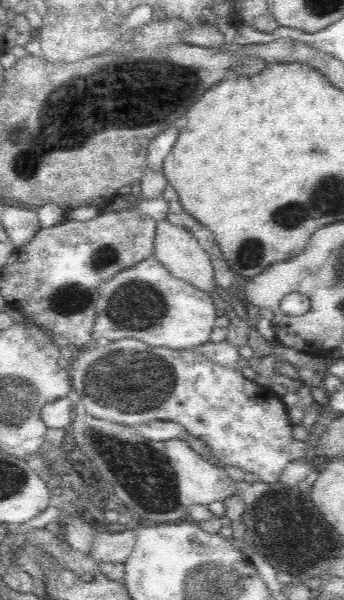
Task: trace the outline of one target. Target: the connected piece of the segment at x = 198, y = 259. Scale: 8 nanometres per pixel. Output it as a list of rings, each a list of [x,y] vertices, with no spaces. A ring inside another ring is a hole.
[[[167,219],[158,221],[155,228],[153,254],[176,278],[182,279],[202,291],[211,292],[212,286],[216,286],[211,258],[205,251],[204,245],[188,229],[176,223],[172,224]]]

